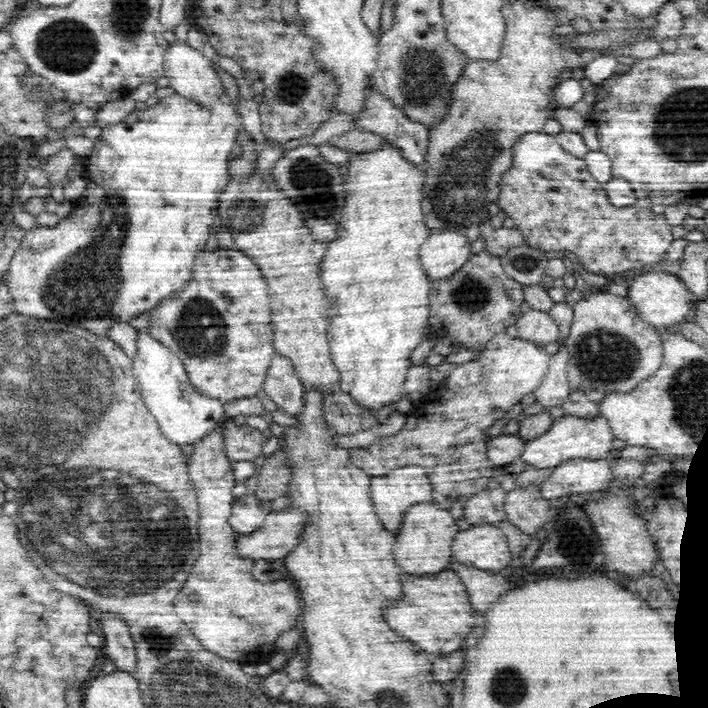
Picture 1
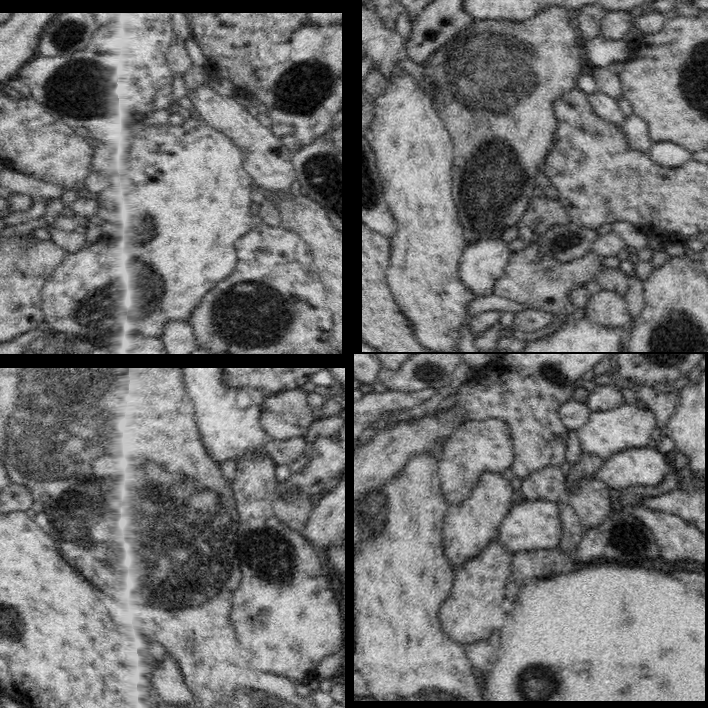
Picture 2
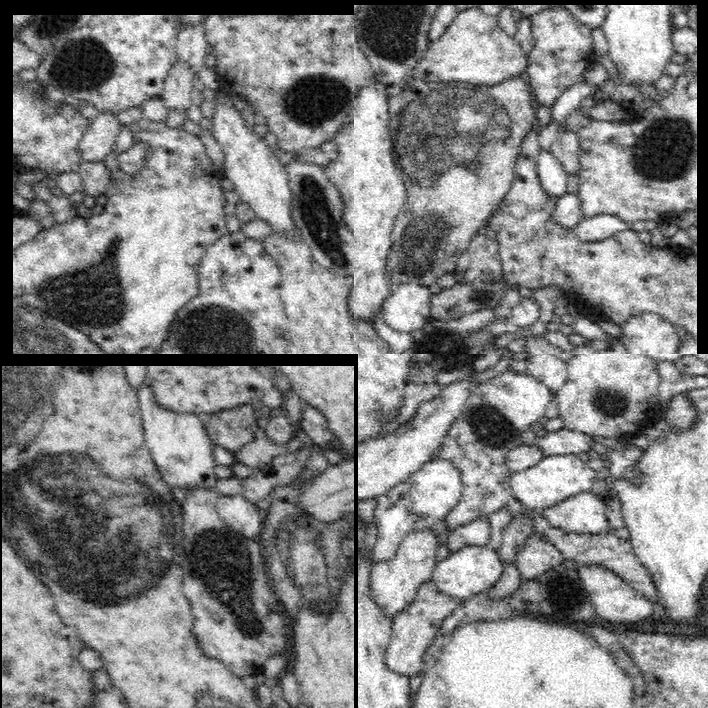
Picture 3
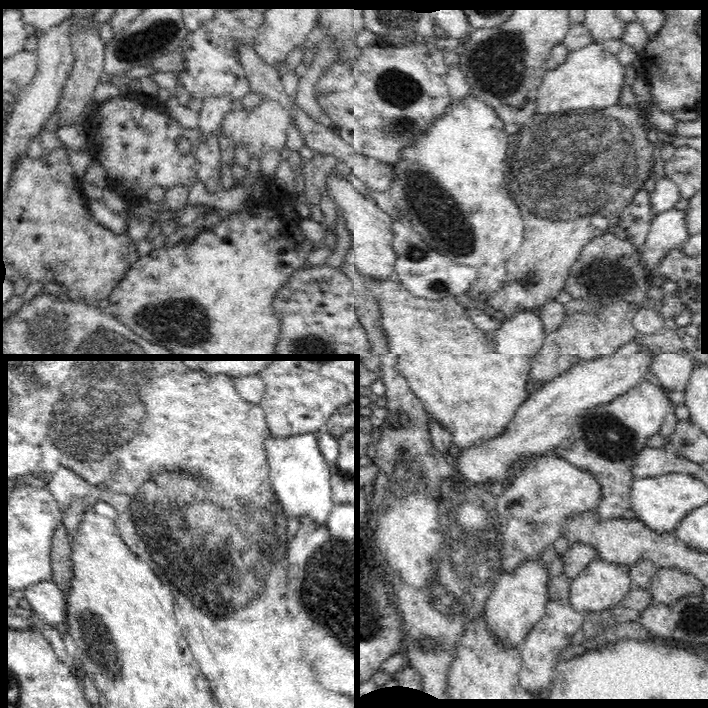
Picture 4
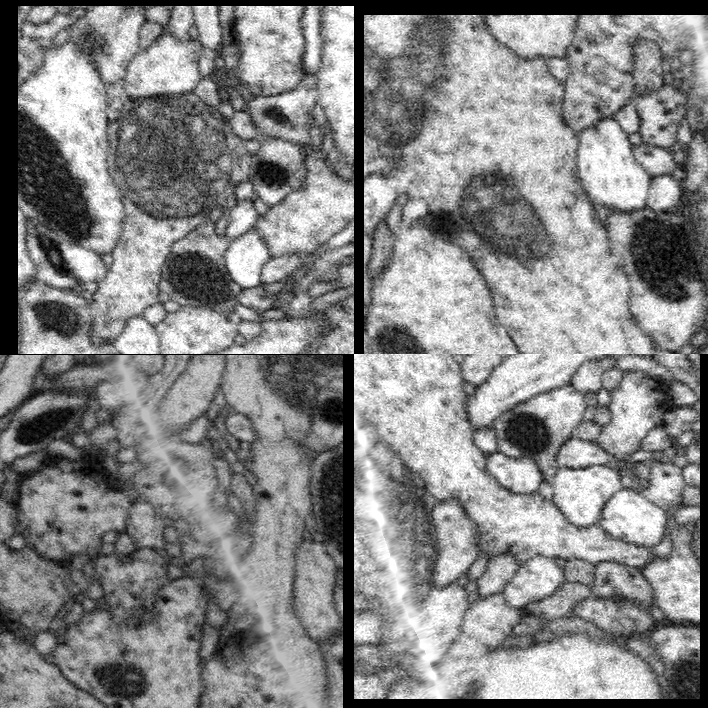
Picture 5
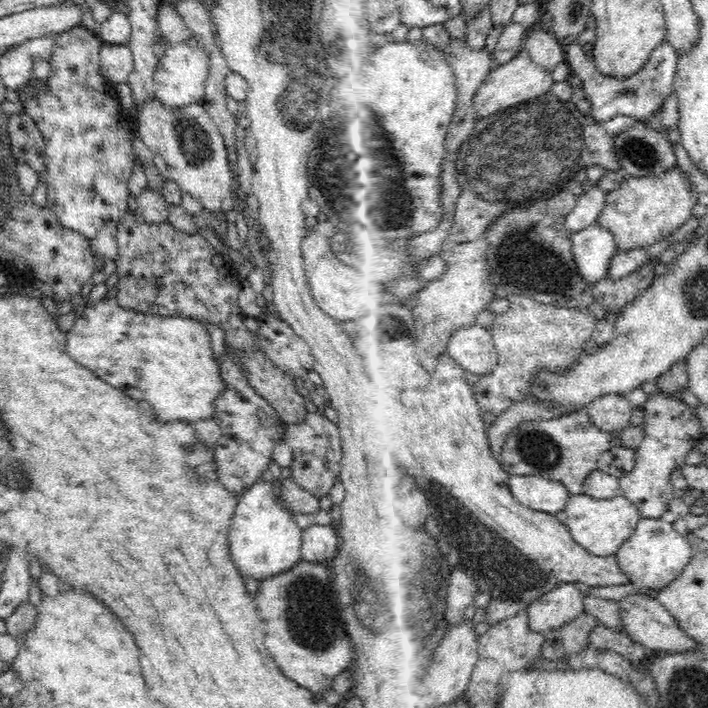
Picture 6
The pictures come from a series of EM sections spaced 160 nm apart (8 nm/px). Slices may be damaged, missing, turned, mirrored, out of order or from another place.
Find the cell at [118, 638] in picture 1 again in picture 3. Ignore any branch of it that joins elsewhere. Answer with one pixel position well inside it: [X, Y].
[111, 706]

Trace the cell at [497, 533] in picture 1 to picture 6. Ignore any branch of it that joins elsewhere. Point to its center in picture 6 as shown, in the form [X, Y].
[555, 611]

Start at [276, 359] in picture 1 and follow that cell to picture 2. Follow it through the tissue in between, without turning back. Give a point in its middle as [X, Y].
[360, 359]

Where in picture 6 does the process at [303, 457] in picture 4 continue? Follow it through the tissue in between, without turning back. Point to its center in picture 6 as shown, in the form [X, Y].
[265, 542]

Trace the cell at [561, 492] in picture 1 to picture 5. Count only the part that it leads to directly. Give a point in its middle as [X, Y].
[628, 517]

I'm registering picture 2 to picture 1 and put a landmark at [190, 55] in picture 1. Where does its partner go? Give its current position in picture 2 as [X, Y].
[199, 77]

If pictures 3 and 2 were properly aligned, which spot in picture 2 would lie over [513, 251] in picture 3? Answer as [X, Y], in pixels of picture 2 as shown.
[580, 195]

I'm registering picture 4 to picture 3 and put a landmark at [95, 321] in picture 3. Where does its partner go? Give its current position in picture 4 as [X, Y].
[189, 339]

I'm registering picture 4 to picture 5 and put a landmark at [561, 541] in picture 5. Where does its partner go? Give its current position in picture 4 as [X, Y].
[636, 557]

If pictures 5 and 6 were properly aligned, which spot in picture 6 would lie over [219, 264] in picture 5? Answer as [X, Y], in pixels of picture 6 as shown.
[572, 248]

